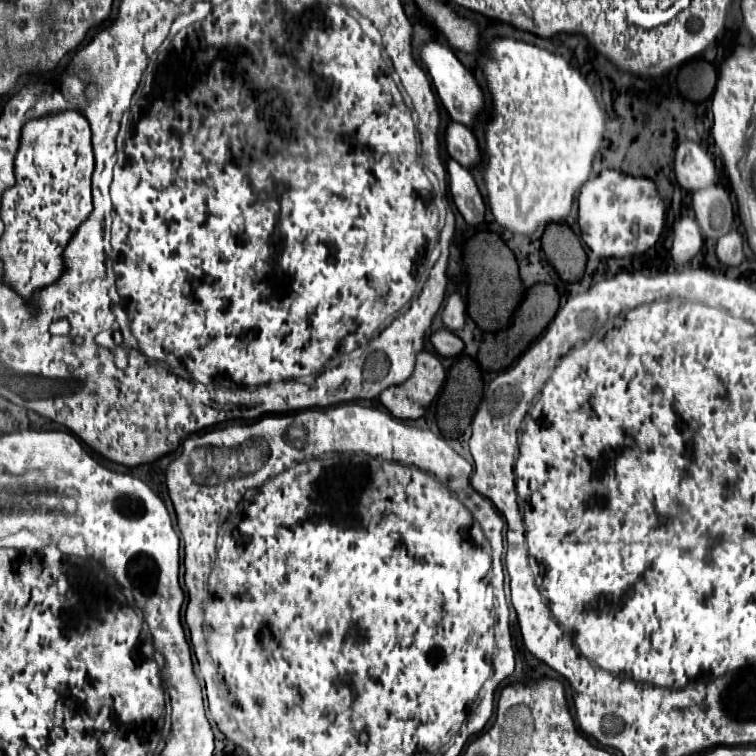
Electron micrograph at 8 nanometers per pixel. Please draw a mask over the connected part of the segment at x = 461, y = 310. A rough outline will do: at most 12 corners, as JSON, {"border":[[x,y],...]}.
{"border":[[459,293],[449,295],[443,323],[451,331],[465,327],[465,301]]}

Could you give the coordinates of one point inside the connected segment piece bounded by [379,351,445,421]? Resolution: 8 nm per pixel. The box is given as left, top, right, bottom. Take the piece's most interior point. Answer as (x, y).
(409, 401)

